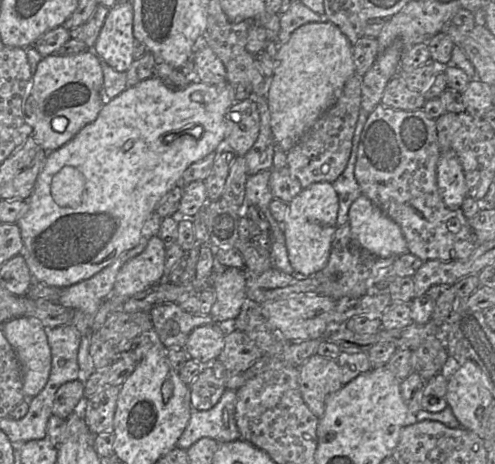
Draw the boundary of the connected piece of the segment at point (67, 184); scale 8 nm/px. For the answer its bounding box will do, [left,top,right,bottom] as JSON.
[51,166,85,207]

